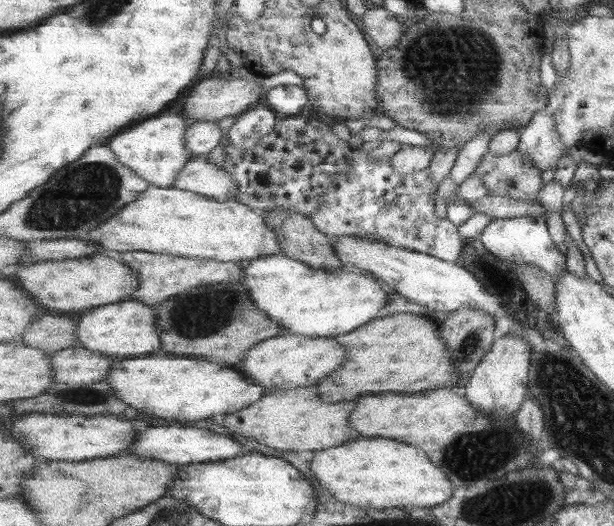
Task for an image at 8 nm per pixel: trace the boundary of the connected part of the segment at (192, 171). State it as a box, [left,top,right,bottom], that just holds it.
[173,154,238,201]

